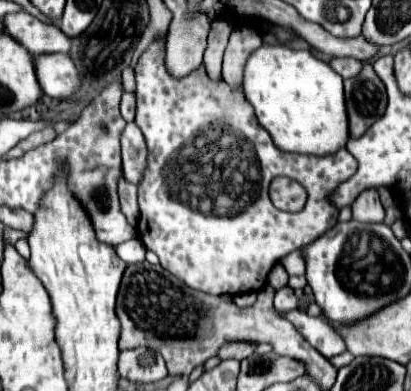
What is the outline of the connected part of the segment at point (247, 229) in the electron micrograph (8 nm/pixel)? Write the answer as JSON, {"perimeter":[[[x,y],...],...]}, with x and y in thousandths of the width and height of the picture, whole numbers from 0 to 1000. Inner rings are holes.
{"perimeter":[[[370,110],[370,120],[355,125],[341,161],[331,166],[331,217],[331,320],[360,366],[365,396],[350,468],[336,478],[336,601],[355,637],[389,657],[389,678],[457,724],[457,734],[511,754],[579,754],[599,744],[628,744],[637,729],[647,729],[647,703],[672,668],[730,632],[754,627],[818,575],[822,540],[793,514],[793,494],[837,458],[856,453],[871,427],[866,407],[842,381],[822,381],[818,391],[788,402],[696,391],[676,381],[657,340],[628,315],[589,233],[564,233],[550,212],[511,207],[496,171],[472,176],[448,202],[418,202],[399,171],[399,110]],[[477,376],[487,376],[487,427],[511,427],[516,448],[491,458],[491,483],[477,494],[487,499],[487,519],[477,519],[477,529],[453,529],[457,519],[443,519],[438,509],[438,468],[418,468],[418,437],[423,417],[433,417],[453,386],[477,386]],[[681,448],[725,463],[749,488],[740,540],[710,550],[662,524],[652,478],[657,463]]]}

